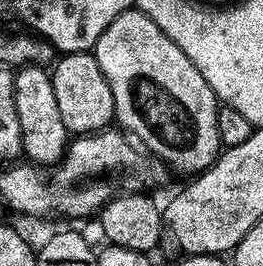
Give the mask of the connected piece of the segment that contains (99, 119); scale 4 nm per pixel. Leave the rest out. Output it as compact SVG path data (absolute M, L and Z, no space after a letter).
M81 51L62 55L59 63L52 67L50 80L56 93L56 105L71 136L92 135L96 131L107 130L115 122L112 89L95 61L93 54Z

